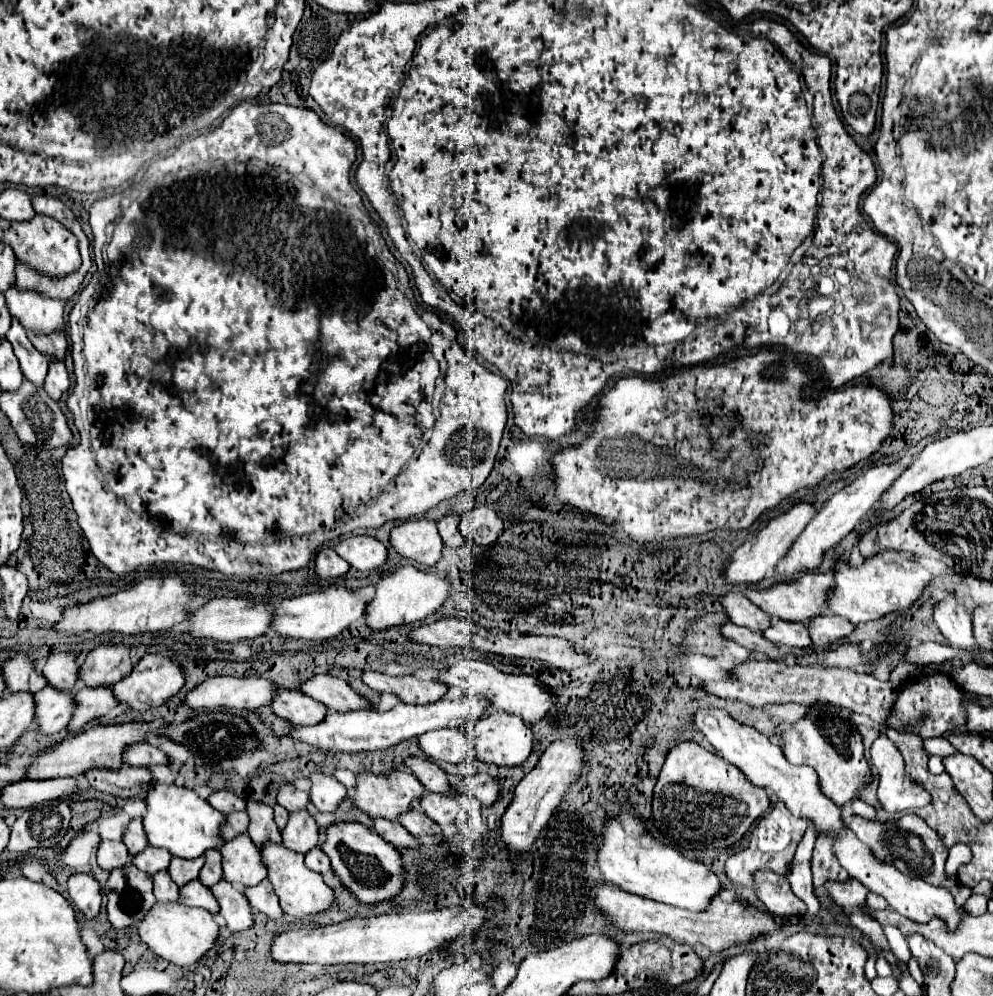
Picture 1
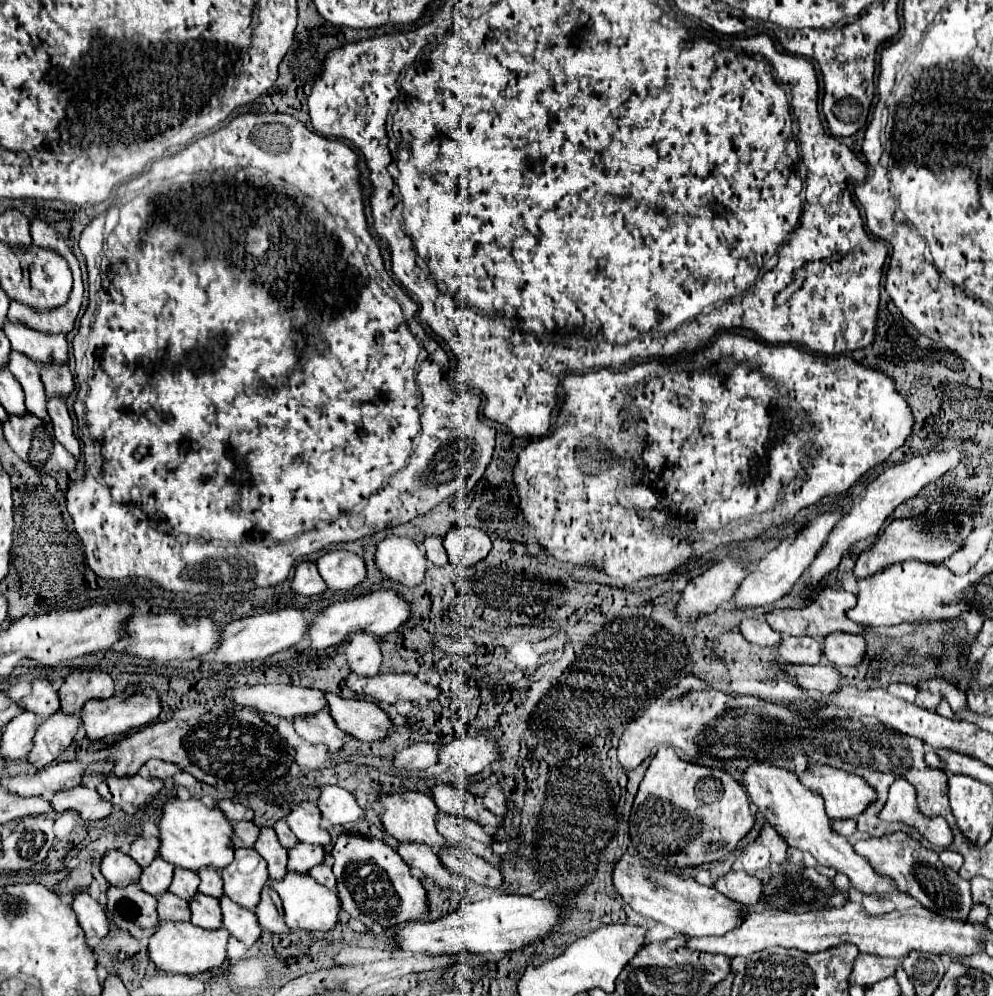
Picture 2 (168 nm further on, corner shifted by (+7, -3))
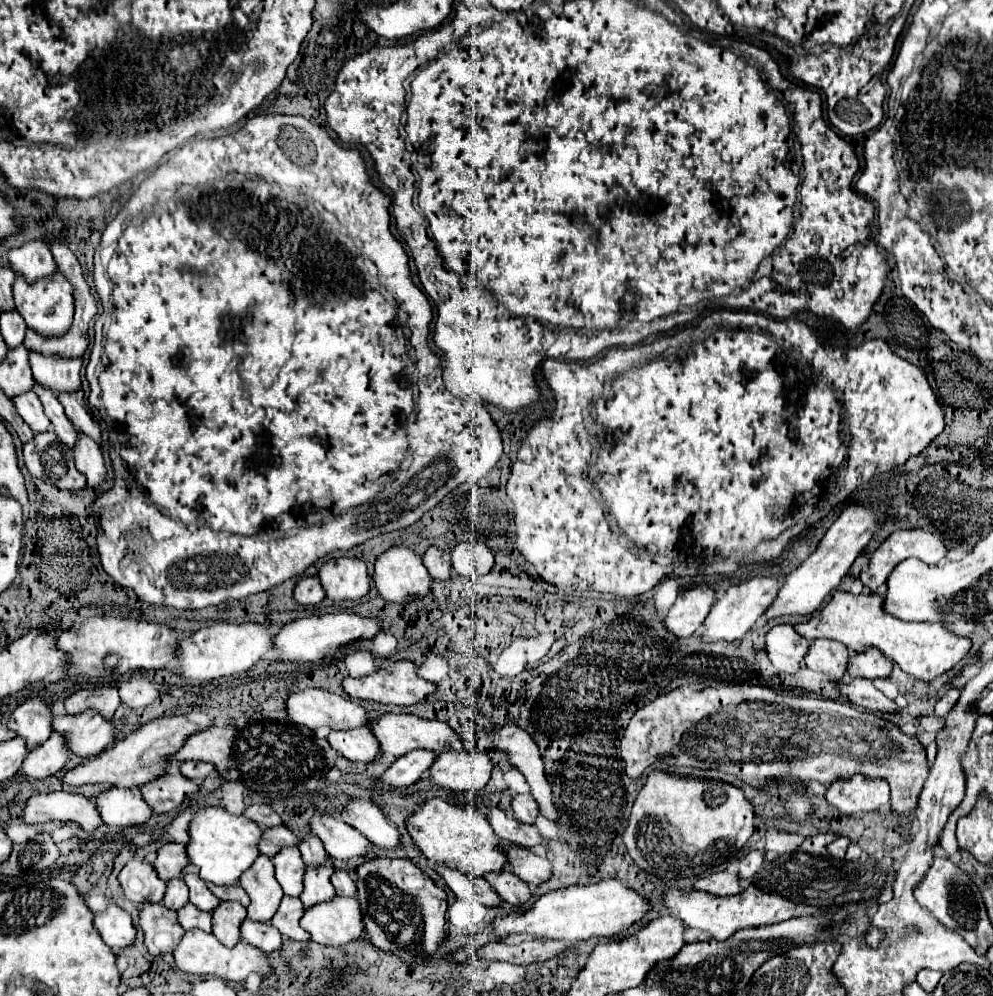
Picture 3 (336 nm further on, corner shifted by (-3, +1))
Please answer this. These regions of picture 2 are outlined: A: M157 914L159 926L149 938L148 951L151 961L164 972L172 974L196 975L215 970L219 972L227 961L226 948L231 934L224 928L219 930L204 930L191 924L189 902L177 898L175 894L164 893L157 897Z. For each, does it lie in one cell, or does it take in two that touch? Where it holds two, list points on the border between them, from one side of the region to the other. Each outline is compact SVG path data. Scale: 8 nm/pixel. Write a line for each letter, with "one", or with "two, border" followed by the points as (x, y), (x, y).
A: two, border (189, 921), (161, 921), (159, 923)

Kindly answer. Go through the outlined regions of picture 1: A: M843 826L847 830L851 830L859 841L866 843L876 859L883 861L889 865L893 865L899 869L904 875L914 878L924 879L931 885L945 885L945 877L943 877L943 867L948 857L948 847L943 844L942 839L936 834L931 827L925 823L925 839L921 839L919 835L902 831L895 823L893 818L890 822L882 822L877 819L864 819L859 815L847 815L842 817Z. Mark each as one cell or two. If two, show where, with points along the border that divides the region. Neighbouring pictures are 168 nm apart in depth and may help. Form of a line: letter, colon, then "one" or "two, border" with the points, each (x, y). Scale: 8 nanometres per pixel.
A: one

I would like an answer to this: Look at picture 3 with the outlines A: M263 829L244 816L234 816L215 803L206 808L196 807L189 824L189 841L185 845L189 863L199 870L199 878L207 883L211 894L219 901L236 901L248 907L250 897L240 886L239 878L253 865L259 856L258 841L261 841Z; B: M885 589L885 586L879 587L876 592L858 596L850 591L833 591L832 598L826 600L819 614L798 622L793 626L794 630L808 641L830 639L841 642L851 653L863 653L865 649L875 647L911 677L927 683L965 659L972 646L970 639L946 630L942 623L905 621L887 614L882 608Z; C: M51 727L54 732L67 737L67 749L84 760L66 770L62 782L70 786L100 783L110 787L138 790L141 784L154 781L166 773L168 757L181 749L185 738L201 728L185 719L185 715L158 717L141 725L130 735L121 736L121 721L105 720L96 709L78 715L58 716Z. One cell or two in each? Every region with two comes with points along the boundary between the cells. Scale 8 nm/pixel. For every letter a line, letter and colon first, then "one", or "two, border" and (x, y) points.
A: two, border (207, 883), (223, 884), (239, 883)
B: one
C: two, border (120, 735), (98, 755), (89, 756), (84, 759)

